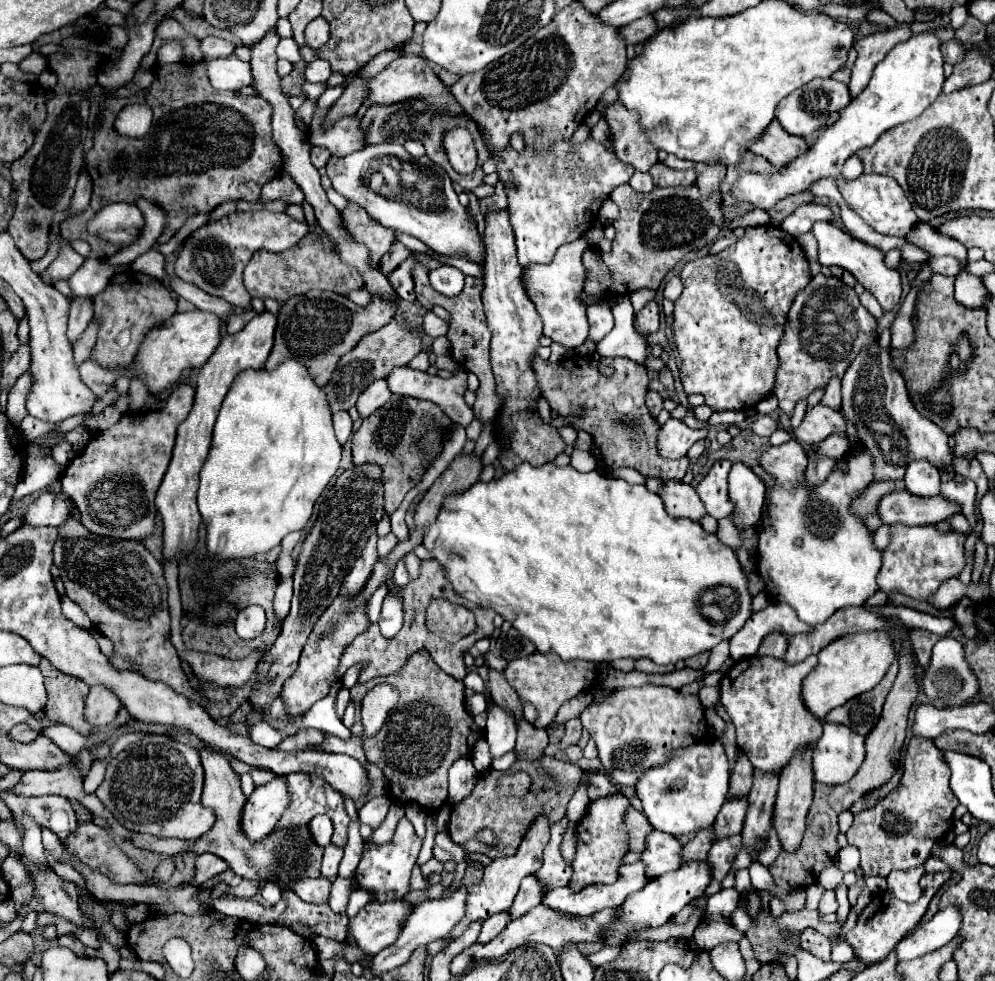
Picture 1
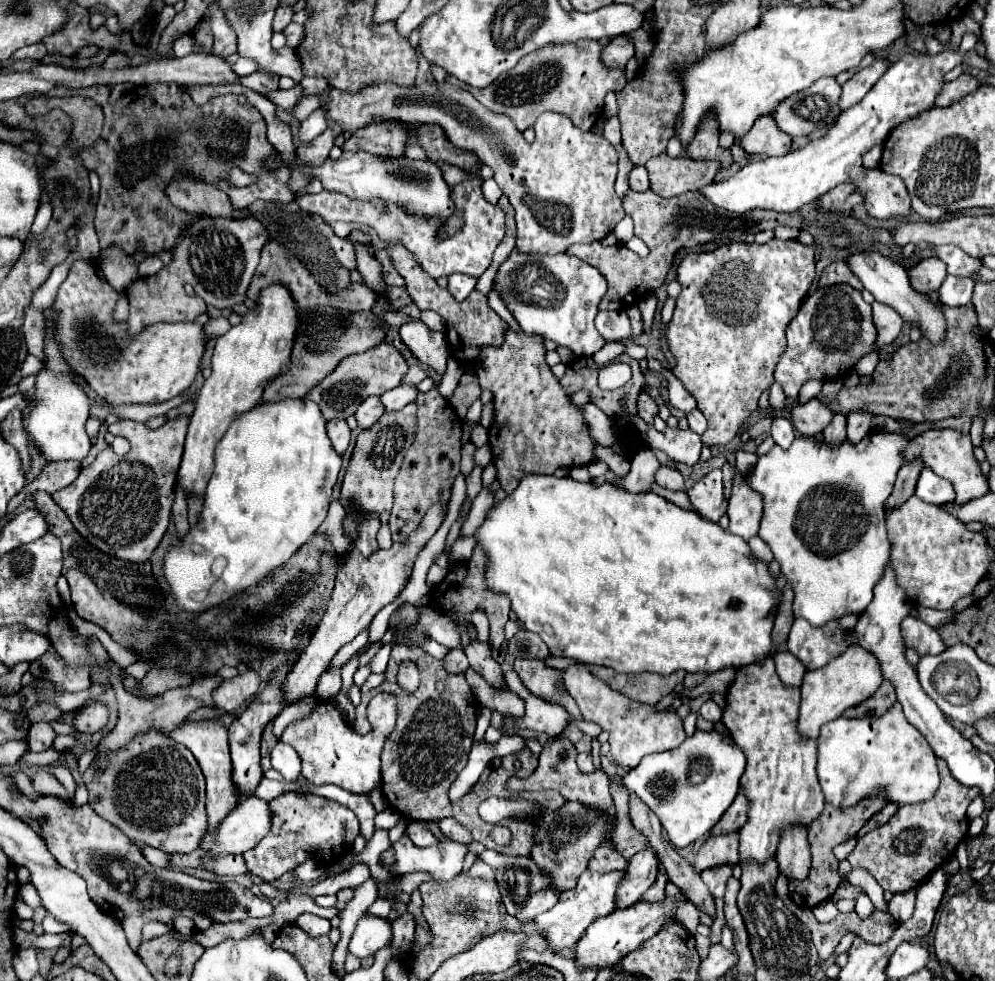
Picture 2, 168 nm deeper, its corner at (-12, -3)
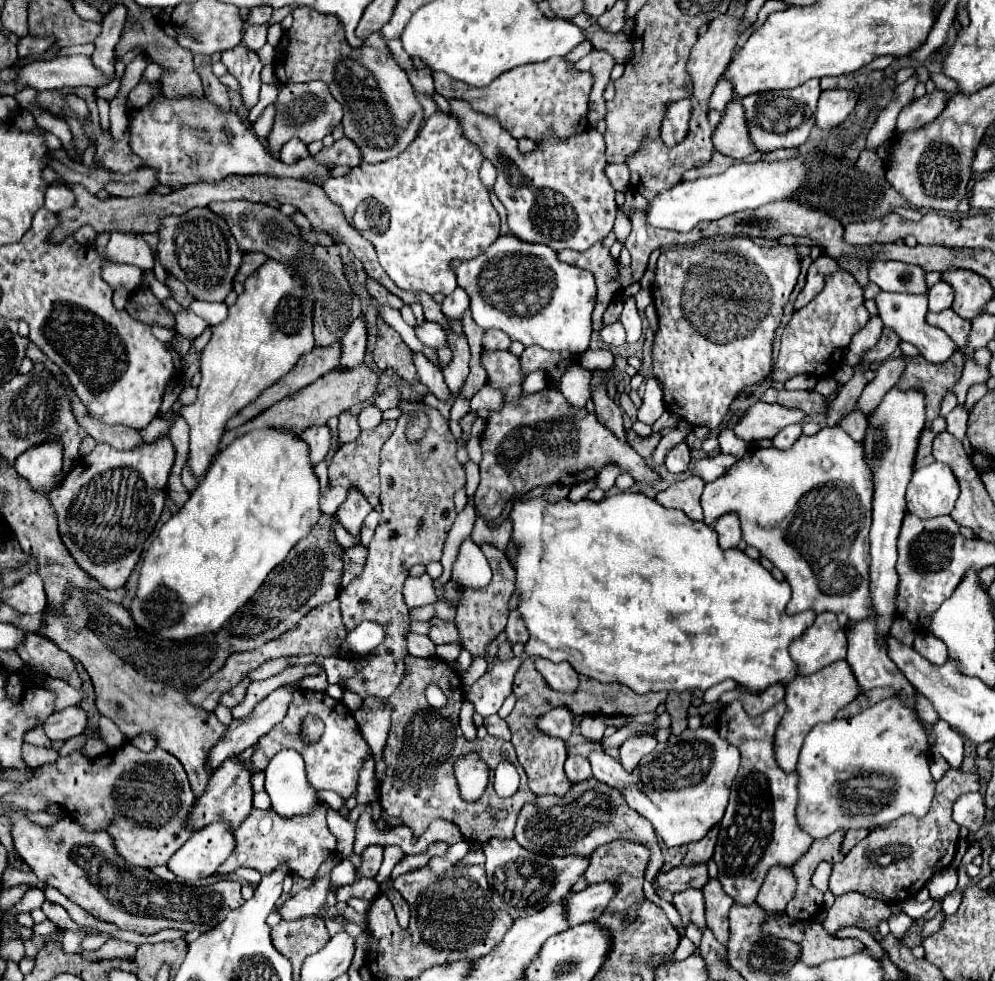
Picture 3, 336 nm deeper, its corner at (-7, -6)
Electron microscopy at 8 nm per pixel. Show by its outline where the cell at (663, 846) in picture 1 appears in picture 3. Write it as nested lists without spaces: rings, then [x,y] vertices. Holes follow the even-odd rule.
[[[599,882],[595,886],[587,886],[583,892],[571,894],[567,898],[567,912],[569,912],[569,922],[571,926],[583,924],[583,922],[593,922],[603,914],[607,908],[607,902],[615,896],[615,882]]]

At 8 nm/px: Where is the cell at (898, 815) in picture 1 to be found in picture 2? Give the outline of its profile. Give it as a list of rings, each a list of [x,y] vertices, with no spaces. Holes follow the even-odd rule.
[[[938,759],[938,769],[942,783],[928,803],[900,807],[888,823],[858,839],[854,851],[848,857],[854,869],[866,869],[884,891],[902,893],[920,887],[920,883],[924,883],[932,871],[954,857],[956,847],[968,833],[966,807],[978,795],[978,791],[966,789],[962,783],[958,783],[944,759]]]

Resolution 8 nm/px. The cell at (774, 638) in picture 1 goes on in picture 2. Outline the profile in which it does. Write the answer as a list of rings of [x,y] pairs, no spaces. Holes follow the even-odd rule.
[[[786,649],[776,653],[774,657],[776,661],[776,669],[778,669],[778,677],[784,685],[790,685],[790,687],[800,687],[802,683],[802,677],[804,677],[804,665],[792,655],[788,653]]]

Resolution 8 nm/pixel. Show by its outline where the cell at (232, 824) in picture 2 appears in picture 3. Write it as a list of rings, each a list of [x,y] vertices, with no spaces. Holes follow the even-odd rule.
[[[213,822],[193,832],[167,866],[183,882],[197,882],[215,874],[231,850],[235,850],[235,828],[229,822]]]

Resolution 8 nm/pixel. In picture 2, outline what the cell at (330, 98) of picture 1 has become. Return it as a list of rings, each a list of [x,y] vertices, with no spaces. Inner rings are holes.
[[[316,109],[308,119],[304,119],[300,123],[300,131],[298,131],[298,145],[302,143],[310,143],[312,139],[316,139],[316,135],[320,135],[326,129],[326,119],[324,119],[324,111]]]

